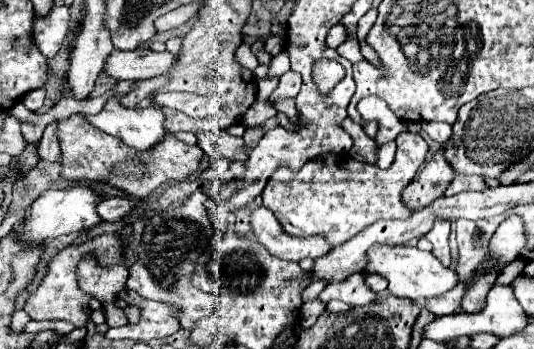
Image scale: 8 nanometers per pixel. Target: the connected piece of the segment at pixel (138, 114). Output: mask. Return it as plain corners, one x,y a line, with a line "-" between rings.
123,94
111,96
99,114
89,116
89,122
137,150
149,150
165,134
161,106
153,104
145,110
129,110
129,106
121,106
121,98

